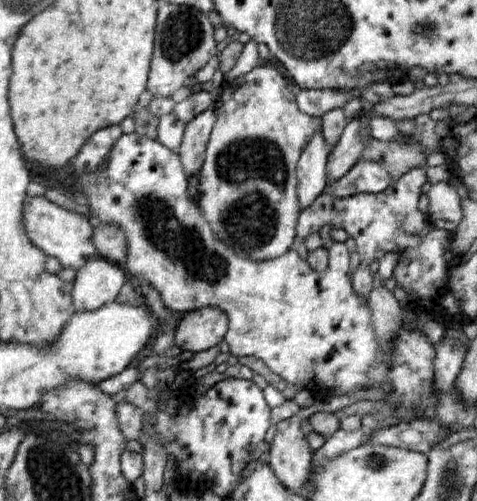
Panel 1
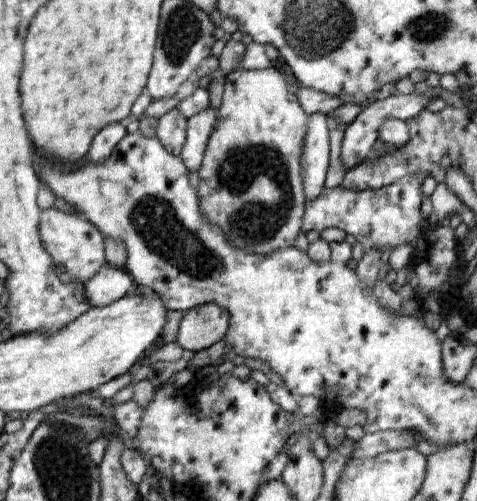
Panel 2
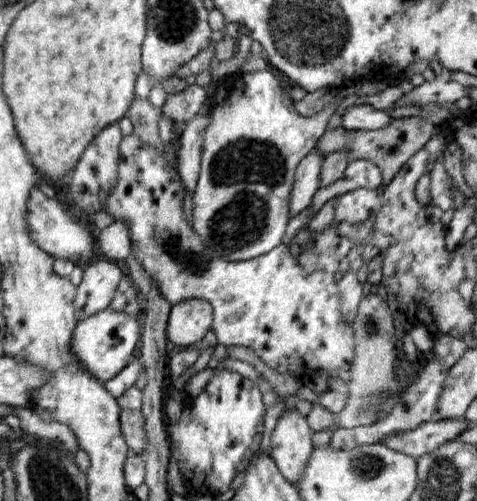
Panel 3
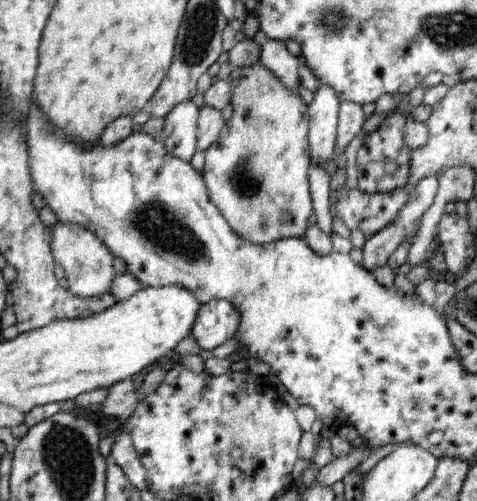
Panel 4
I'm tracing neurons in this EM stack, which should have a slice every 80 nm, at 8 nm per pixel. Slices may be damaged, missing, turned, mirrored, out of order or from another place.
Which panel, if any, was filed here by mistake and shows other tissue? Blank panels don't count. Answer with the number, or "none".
none

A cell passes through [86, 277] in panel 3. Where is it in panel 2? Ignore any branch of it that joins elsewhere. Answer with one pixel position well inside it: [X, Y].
[108, 285]

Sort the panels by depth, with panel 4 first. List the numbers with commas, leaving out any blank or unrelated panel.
4, 2, 1, 3

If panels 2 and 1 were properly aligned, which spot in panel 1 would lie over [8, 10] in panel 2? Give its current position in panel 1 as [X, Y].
[3, 17]

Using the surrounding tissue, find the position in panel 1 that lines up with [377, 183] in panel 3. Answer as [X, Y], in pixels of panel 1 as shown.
[376, 192]

